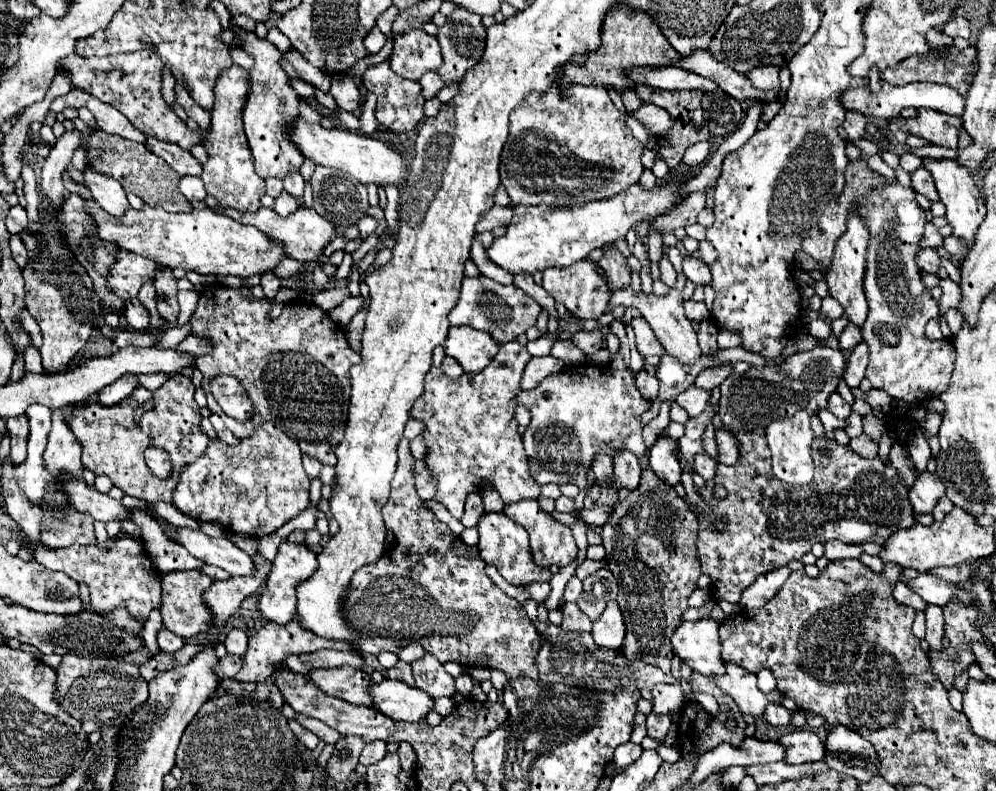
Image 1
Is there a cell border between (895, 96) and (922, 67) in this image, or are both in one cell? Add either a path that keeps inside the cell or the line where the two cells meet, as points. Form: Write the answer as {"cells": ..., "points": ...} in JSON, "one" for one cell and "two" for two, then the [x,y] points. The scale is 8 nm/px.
{"cells":"two","points":[[884,82],[894,86],[903,86],[916,82],[940,83],[941,85],[952,87],[962,96],[965,96]]}

